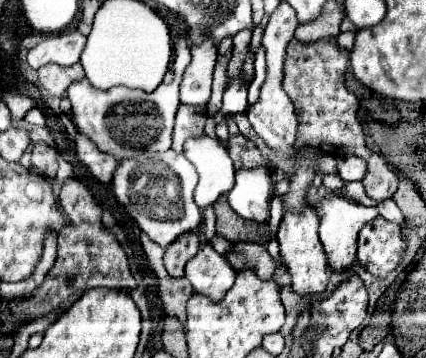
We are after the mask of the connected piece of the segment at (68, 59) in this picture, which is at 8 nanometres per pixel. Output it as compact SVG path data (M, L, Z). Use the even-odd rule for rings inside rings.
M71 31L71 33L61 33L55 37L45 39L43 43L39 43L37 47L33 47L27 55L29 65L41 67L49 61L55 61L59 65L75 65L79 61L79 55L85 47L85 37L79 31Z

